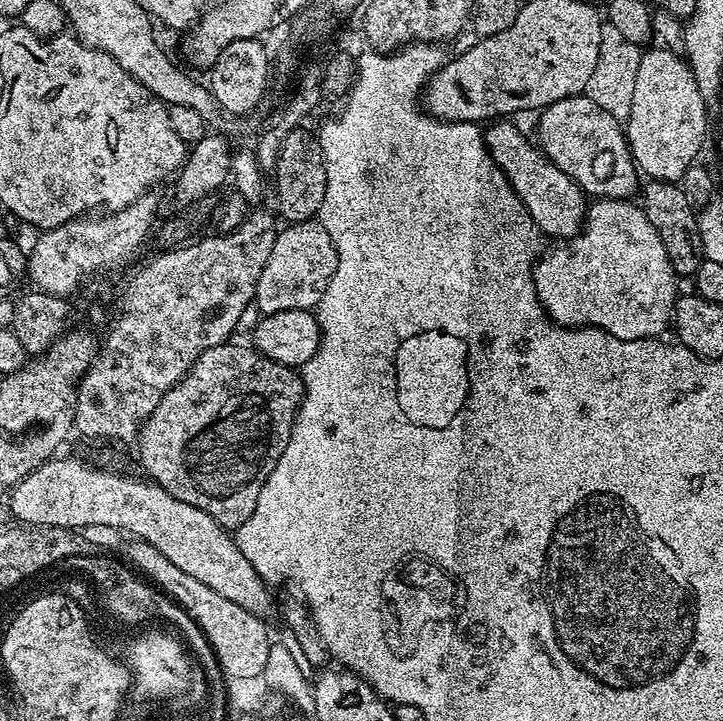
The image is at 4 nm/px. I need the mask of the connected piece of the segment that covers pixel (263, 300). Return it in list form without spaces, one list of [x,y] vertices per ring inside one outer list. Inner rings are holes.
[[[319,219],[285,223],[276,233],[266,266],[262,266],[254,305],[261,316],[278,314],[282,310],[315,309],[322,302],[322,294],[326,294],[326,286],[330,286],[337,266],[334,242],[330,242],[330,234],[326,234]]]

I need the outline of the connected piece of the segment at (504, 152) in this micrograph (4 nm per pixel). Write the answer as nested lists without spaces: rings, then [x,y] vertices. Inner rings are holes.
[[[504,118],[489,123],[483,129],[484,144],[489,154],[507,174],[513,190],[545,237],[557,236],[555,239],[563,242],[579,236],[589,206],[585,192],[569,176],[562,174],[562,170],[558,170],[558,166],[554,166],[554,162],[533,141],[531,144],[512,123],[511,119]]]

